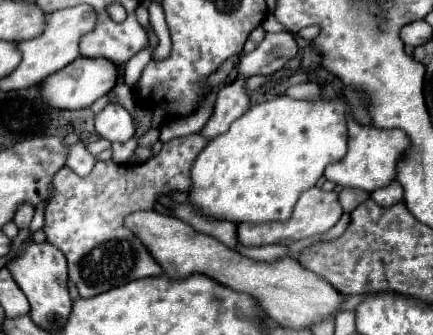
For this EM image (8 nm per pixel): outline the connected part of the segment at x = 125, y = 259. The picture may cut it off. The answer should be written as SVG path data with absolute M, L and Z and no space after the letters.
M190 134L166 142L160 154L144 164L118 166L108 160L96 162L92 174L86 178L74 174L68 166L54 176L56 192L44 210L44 234L48 244L66 256L68 274L76 282L80 298L92 298L132 280L162 274L162 266L154 262L144 242L124 226L124 218L132 212L154 210L160 196L174 192L188 194L192 188L192 162L208 142L202 134Z

